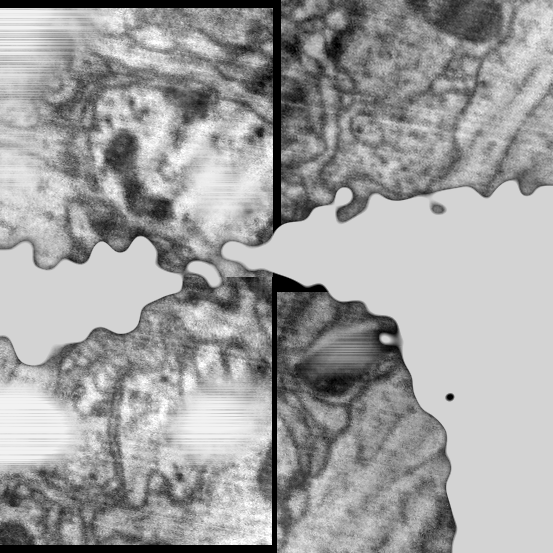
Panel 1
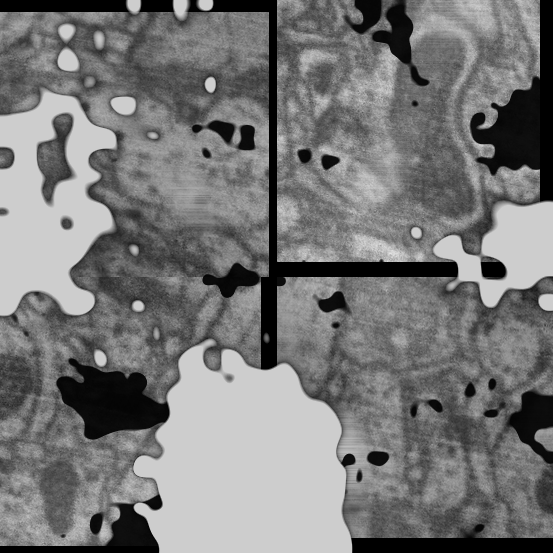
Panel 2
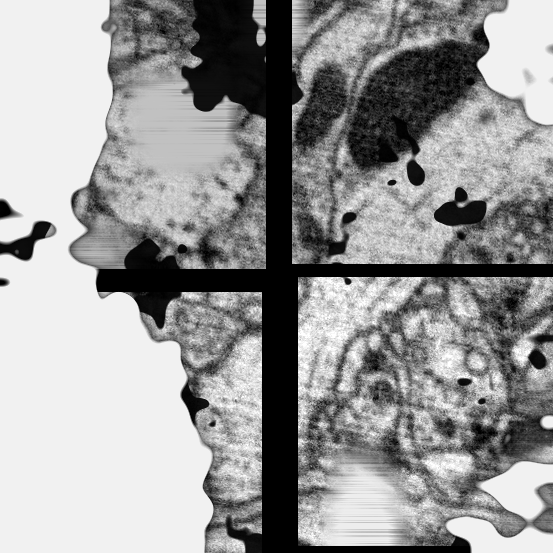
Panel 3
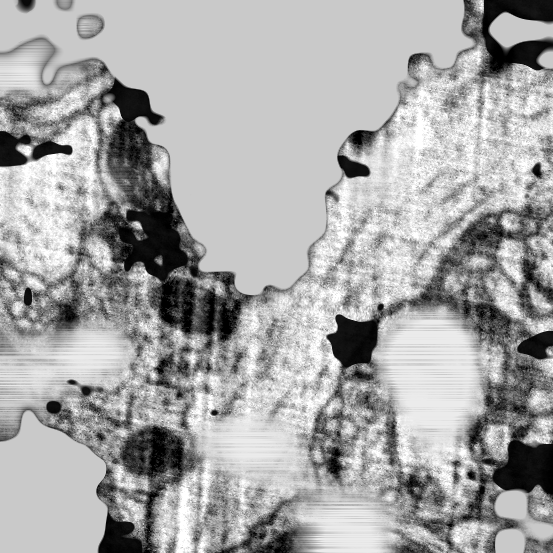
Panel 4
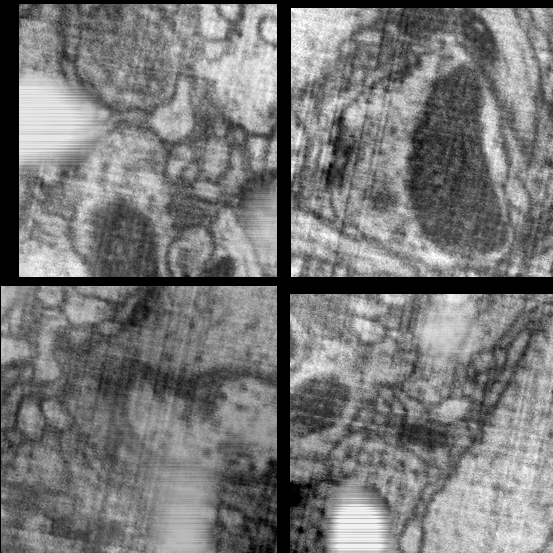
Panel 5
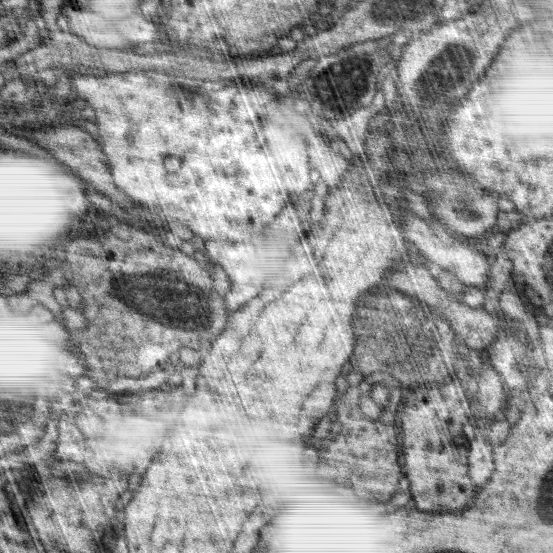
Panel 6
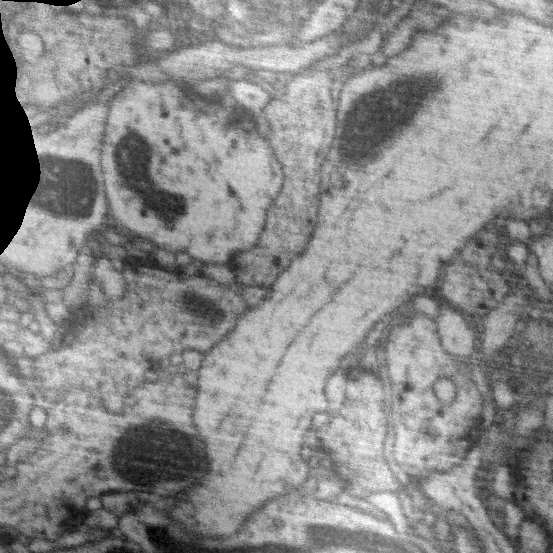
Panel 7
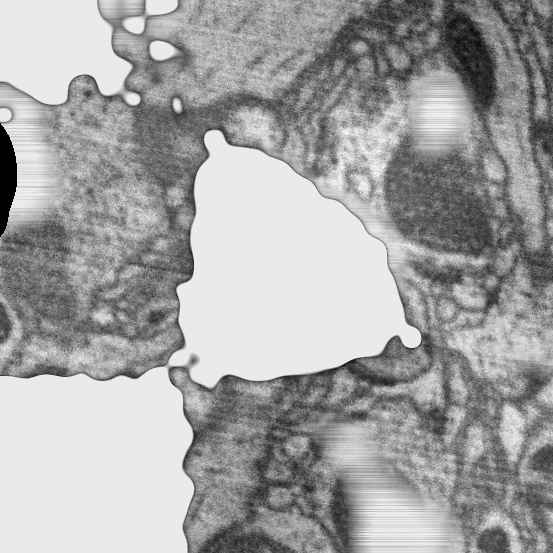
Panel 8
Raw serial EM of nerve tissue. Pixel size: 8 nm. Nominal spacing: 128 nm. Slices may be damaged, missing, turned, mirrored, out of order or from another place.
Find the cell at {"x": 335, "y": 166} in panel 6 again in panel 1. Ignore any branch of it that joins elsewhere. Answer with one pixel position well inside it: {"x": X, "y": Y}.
{"x": 122, "y": 50}

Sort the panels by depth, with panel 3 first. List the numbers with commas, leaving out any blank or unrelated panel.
3, 7, 4, 1, 6, 2, 5, 8

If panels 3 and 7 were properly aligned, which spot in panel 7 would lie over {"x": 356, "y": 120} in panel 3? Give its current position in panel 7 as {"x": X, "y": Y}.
{"x": 341, "y": 133}

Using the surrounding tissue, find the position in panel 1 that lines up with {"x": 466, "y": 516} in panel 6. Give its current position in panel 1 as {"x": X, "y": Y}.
{"x": 185, "y": 507}

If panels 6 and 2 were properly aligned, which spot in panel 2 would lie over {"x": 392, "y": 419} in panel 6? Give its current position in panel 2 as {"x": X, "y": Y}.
{"x": 391, "y": 403}

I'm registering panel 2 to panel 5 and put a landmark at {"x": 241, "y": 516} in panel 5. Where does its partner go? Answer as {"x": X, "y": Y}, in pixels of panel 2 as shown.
{"x": 232, "y": 243}

